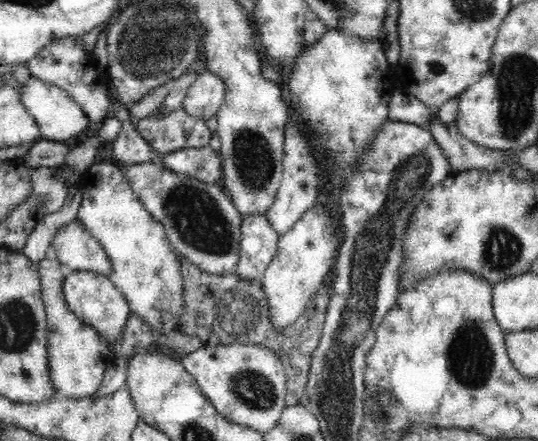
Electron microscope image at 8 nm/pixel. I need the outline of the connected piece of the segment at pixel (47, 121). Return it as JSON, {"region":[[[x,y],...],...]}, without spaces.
{"region":[[[28,76],[20,88],[20,99],[25,108],[33,115],[40,130],[40,139],[67,142],[83,134],[89,128],[89,117],[69,93],[58,86]]]}

